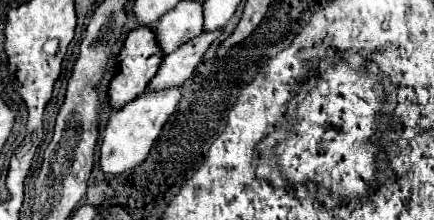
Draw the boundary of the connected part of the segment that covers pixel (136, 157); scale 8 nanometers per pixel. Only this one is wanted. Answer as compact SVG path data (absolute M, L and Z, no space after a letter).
M180 88L162 90L162 92L144 92L124 108L114 110L104 130L102 146L100 146L100 168L104 174L120 174L130 168L136 168L150 152L150 146L158 138L162 126L166 124L168 116L174 112L180 100Z

